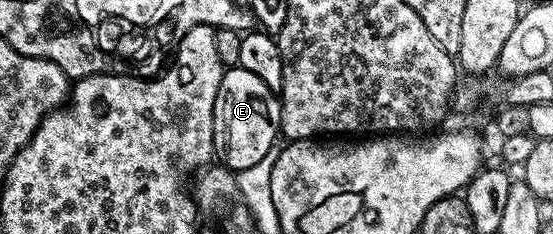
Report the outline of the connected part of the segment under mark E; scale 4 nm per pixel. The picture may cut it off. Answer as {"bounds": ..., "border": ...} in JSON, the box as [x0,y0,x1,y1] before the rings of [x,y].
{"bounds":[214,66,281,172],"border":[[[240,66],[226,67],[222,71],[219,94],[215,98],[214,157],[230,172],[242,172],[274,151],[273,143],[279,140],[280,131],[281,102],[278,93],[272,92],[267,82],[251,74],[251,70]]]}

